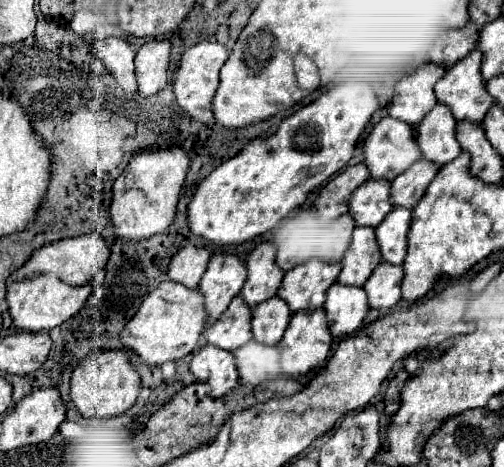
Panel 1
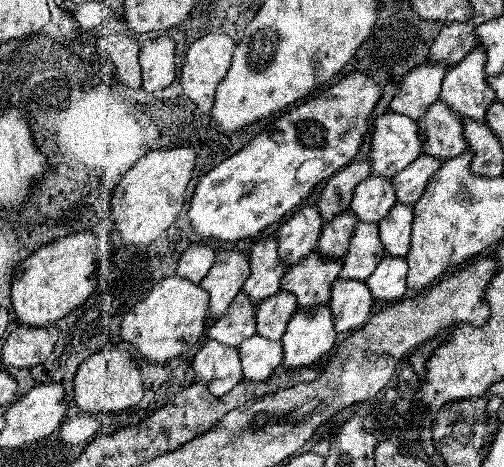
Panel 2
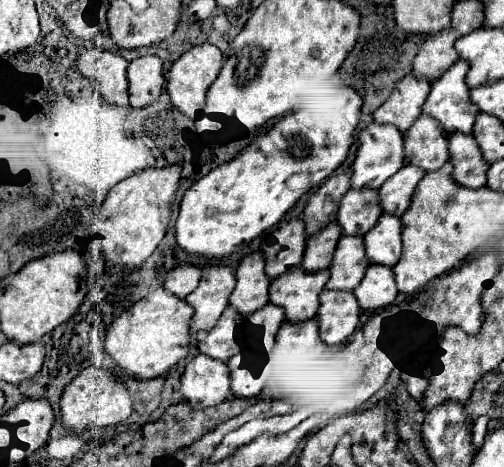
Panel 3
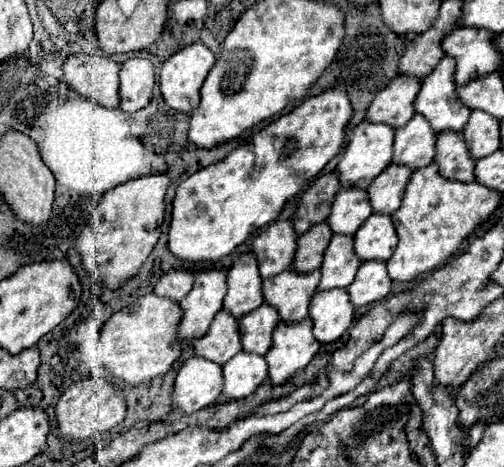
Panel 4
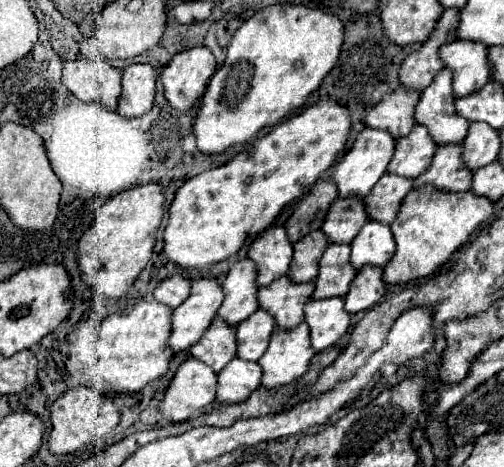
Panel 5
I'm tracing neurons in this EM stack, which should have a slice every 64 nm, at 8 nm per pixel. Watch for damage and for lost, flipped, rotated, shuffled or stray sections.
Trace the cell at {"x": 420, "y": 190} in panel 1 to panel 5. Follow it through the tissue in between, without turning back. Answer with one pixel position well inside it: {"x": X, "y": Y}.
{"x": 383, "y": 203}

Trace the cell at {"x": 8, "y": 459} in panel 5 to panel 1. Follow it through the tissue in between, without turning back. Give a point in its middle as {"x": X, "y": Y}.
{"x": 36, "y": 418}

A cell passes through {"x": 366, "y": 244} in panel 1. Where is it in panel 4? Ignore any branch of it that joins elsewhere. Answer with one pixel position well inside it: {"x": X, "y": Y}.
{"x": 340, "y": 267}

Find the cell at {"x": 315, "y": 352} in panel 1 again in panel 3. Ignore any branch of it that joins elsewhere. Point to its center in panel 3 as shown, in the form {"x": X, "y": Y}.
{"x": 298, "y": 347}

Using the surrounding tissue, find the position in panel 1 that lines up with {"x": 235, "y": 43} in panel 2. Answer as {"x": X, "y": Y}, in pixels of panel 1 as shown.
{"x": 225, "y": 52}

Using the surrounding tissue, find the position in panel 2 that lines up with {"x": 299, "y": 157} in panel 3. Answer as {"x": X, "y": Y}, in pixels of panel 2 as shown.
{"x": 308, "y": 148}

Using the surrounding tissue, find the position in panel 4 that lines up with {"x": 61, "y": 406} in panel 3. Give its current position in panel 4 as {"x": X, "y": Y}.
{"x": 61, "y": 407}

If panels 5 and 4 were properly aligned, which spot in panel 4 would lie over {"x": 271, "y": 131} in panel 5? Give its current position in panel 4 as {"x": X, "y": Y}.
{"x": 266, "y": 128}

